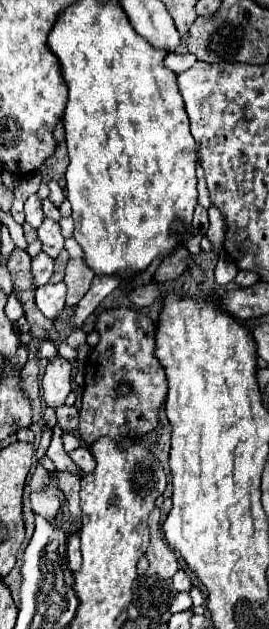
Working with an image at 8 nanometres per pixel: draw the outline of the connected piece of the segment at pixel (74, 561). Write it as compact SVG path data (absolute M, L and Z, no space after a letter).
M69 534L69 538L67 538L67 560L69 560L69 568L71 568L73 572L77 572L79 566L81 566L79 534Z

